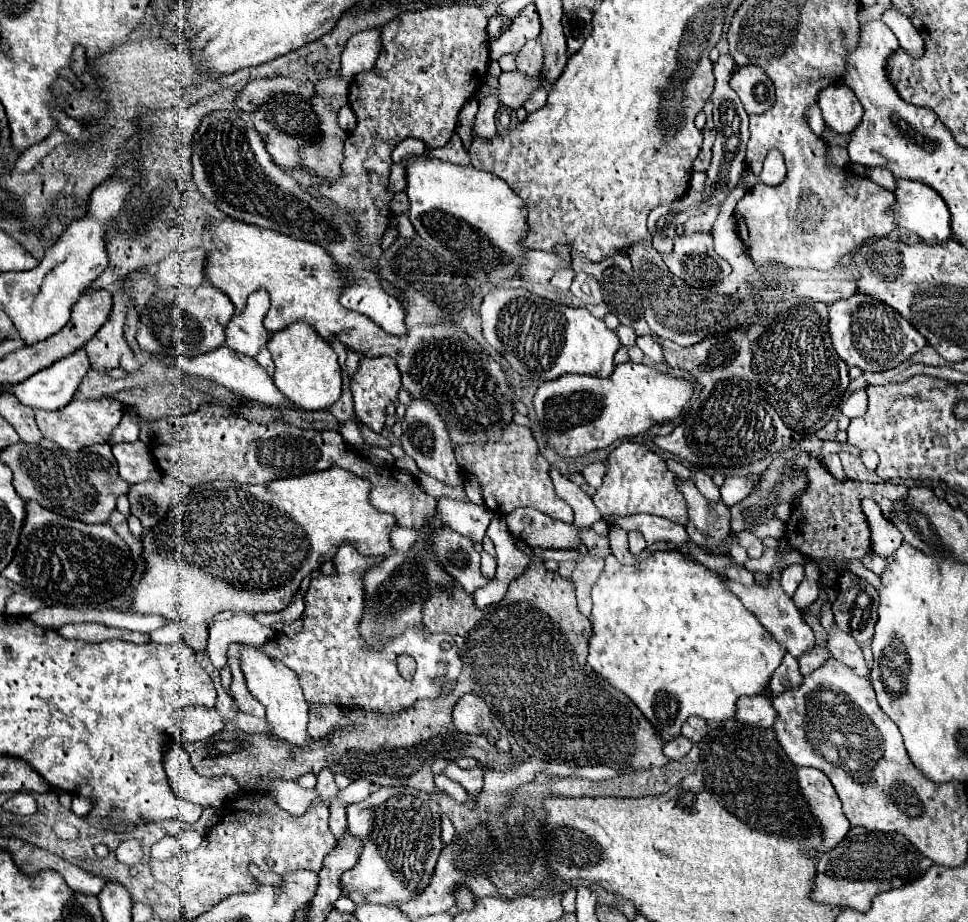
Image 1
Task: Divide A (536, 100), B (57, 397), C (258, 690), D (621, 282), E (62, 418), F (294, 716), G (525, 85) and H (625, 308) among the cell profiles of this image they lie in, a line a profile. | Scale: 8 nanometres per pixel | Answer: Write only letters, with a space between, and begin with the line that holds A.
A
B
C F
D H
E
G

